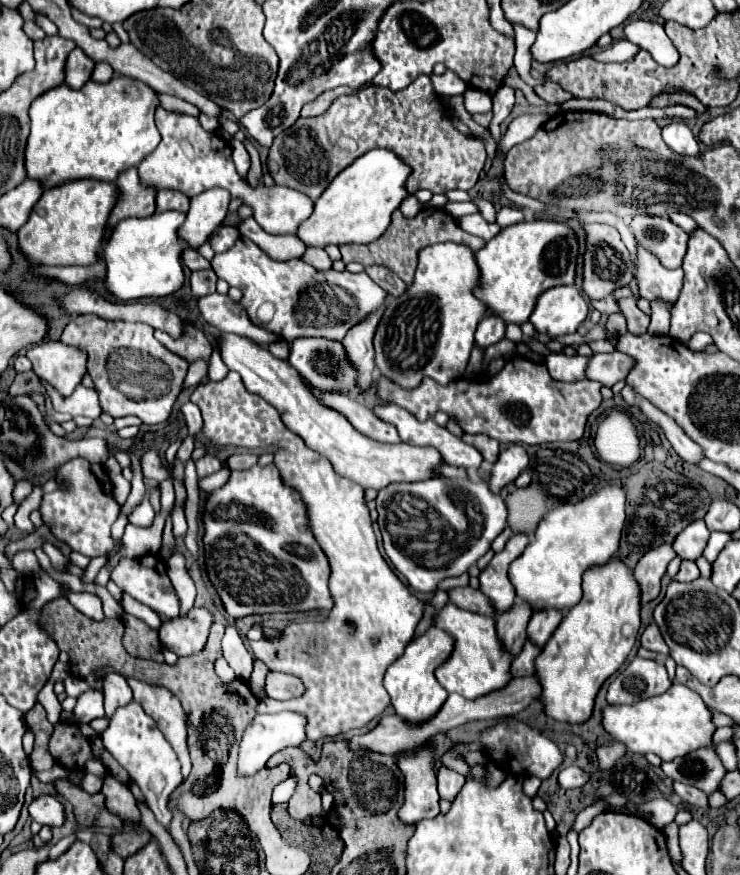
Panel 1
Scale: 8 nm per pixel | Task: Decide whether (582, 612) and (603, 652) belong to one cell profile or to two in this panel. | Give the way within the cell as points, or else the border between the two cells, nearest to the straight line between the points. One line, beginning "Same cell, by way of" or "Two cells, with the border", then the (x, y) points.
Same cell, by way of (582, 635), (602, 651)

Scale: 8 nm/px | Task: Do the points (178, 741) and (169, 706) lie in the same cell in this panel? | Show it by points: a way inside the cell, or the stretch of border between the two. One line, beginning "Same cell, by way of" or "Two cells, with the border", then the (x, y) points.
Same cell, by way of (177, 724)

